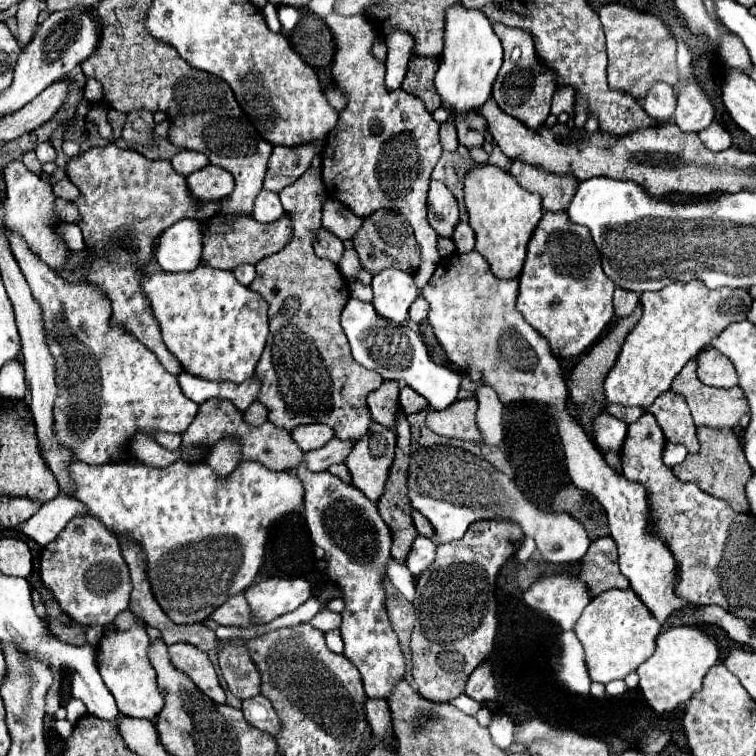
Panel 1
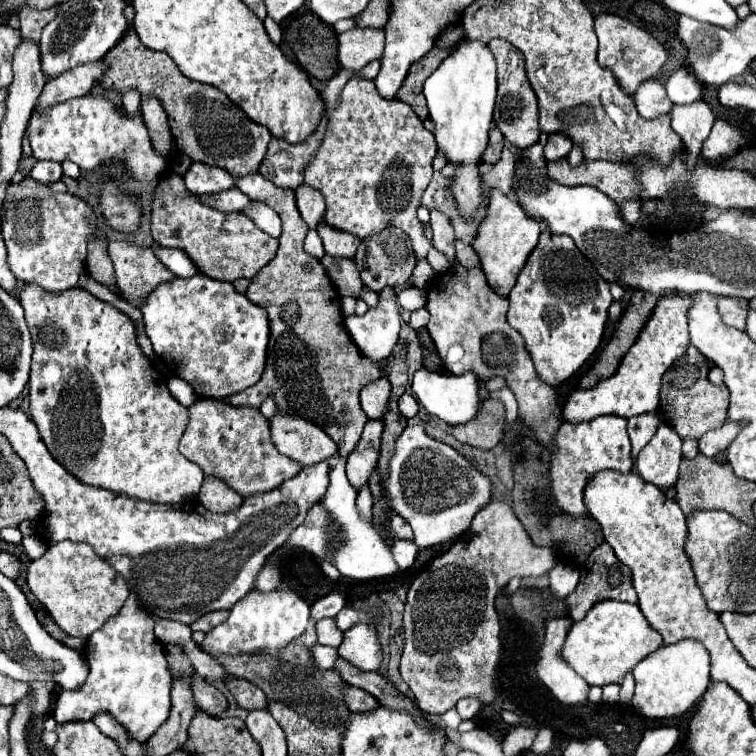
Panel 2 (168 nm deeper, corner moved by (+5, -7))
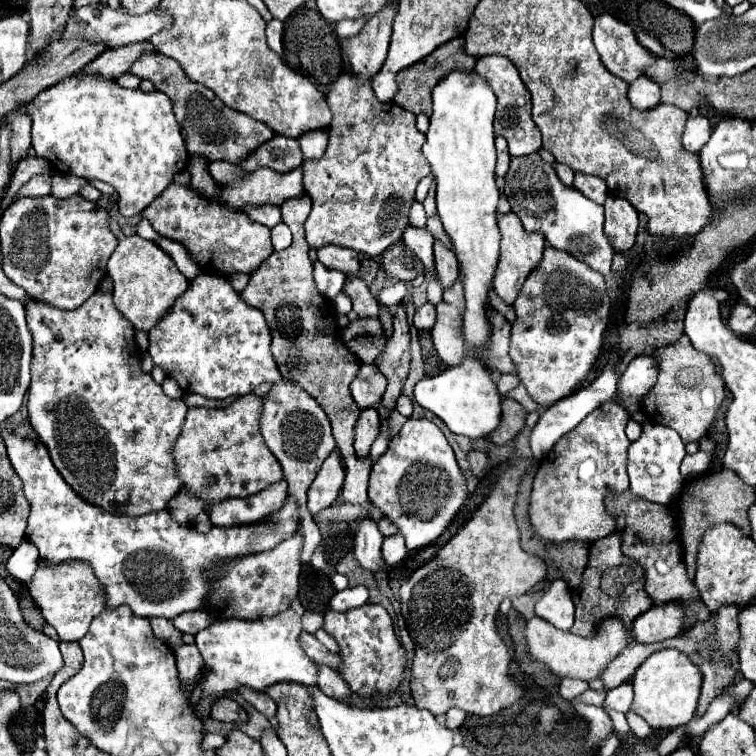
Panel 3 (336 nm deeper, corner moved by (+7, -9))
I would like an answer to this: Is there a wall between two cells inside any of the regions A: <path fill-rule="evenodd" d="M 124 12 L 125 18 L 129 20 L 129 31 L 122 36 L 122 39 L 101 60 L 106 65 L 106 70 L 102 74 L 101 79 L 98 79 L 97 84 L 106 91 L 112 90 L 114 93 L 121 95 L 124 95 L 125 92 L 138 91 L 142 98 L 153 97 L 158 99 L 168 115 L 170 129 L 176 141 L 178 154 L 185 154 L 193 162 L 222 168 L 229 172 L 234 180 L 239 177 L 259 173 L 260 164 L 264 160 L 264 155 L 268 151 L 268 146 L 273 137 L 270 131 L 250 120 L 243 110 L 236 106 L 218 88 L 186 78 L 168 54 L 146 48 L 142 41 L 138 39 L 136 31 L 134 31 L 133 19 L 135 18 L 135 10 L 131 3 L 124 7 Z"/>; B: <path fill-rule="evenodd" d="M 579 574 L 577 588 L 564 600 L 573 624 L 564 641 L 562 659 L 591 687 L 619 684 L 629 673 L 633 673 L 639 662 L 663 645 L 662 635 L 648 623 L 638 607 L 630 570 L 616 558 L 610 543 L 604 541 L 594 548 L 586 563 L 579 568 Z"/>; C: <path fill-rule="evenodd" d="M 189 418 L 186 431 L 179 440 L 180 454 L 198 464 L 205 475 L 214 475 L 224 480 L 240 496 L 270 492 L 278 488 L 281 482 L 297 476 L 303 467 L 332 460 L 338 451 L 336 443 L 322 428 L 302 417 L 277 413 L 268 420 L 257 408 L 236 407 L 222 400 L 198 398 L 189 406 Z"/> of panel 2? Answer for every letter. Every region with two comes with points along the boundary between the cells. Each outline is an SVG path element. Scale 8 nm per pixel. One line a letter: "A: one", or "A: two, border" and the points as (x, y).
A: one
B: two, border (636, 604), (619, 599), (603, 599), (597, 601), (580, 619), (573, 622)
C: two, border (269, 420), (269, 431), (274, 446), (288, 458), (303, 466)

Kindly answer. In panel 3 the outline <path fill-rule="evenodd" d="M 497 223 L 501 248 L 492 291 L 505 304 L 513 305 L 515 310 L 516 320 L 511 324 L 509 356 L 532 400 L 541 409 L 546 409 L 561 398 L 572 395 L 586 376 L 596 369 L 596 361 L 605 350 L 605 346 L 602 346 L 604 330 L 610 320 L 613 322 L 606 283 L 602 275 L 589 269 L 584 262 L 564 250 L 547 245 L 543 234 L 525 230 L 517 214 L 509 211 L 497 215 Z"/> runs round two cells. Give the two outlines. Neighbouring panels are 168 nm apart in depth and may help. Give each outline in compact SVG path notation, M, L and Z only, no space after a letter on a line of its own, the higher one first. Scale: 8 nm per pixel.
M509 211L507 214L497 215L497 223L501 234L501 248L492 291L501 300L504 300L505 304L514 305L528 275L536 270L537 265L540 264L547 243L545 243L543 234L525 230L520 218L517 218L517 214L513 212Z
M546 245L540 264L528 275L513 308L516 320L511 324L509 356L532 400L541 409L546 409L561 398L572 395L586 376L596 369L596 361L605 350L605 346L602 346L604 330L610 320L613 322L606 283L602 275L589 269L584 262L564 250Z

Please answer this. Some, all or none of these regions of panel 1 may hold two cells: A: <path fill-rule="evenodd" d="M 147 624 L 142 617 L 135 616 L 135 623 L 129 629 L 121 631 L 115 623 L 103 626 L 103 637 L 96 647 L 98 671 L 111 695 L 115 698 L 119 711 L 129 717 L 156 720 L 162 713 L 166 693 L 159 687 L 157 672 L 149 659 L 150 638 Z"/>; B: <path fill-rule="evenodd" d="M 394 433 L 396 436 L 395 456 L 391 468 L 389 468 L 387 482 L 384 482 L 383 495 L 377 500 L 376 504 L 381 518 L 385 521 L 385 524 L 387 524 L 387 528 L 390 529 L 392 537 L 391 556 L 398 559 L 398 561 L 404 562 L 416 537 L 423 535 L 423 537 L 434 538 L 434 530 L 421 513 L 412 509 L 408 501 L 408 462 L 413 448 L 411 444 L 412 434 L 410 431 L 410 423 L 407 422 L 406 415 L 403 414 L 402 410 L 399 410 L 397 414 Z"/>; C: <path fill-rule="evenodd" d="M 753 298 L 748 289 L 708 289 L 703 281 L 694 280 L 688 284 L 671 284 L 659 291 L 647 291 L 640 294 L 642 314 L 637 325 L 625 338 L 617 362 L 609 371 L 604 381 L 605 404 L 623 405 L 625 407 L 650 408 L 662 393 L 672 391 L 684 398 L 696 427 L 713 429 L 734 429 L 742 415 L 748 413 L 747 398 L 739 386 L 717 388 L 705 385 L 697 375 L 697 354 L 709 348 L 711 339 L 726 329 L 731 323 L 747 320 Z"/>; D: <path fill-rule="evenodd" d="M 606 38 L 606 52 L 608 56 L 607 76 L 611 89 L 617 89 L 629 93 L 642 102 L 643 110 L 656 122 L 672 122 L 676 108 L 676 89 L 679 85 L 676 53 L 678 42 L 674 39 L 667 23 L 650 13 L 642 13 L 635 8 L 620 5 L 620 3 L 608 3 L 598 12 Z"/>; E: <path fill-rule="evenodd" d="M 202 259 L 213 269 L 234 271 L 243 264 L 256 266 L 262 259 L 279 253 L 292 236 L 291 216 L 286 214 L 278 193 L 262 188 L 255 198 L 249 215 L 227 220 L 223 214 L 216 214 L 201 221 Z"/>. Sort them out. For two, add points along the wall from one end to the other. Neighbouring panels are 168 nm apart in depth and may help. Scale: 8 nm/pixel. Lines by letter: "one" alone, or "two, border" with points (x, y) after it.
A: one
B: two, border (414, 510), (410, 514), (411, 524), (418, 534)
C: two, border (695, 356), (675, 375), (670, 382), (670, 390)
D: two, border (674, 87), (667, 82), (655, 81), (646, 90), (641, 100)
E: two, border (286, 214), (272, 223), (260, 222), (250, 215)

